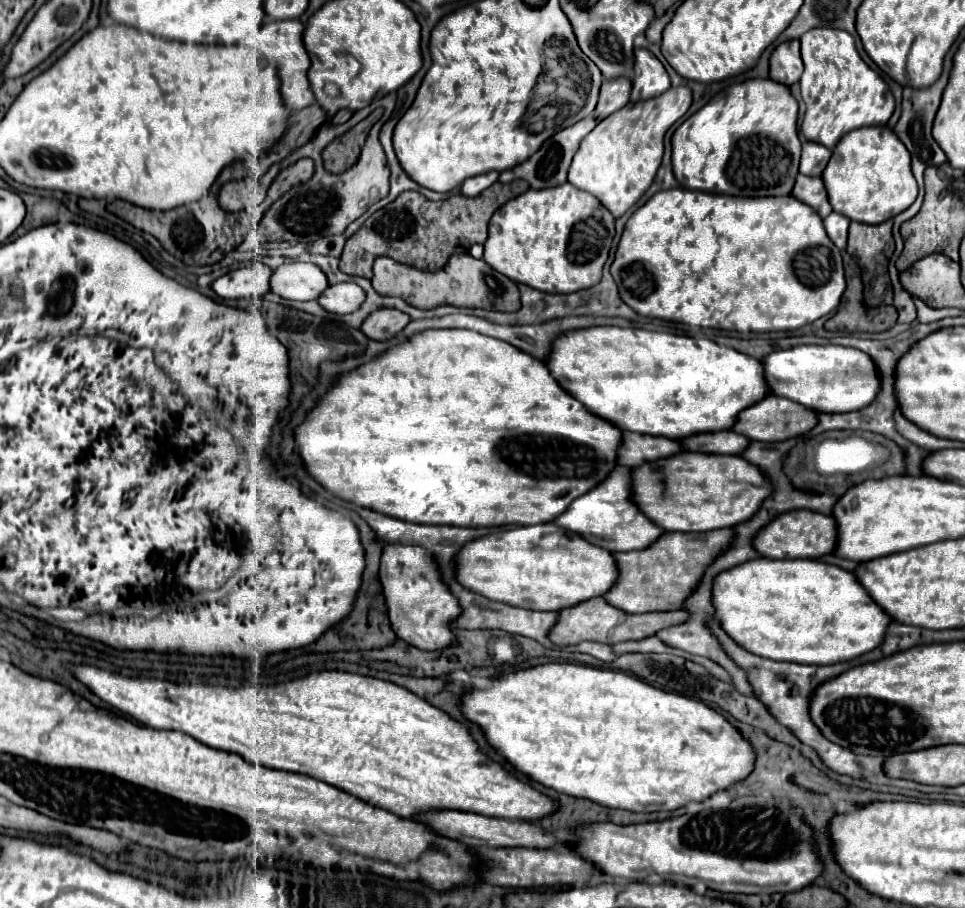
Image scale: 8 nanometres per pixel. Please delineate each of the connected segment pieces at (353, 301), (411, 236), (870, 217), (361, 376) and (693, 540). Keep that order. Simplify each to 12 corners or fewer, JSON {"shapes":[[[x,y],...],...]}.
{"shapes":[[[352,282],[328,286],[318,304],[334,314],[350,314],[364,302]],[[402,192],[346,240],[340,270],[372,278],[376,256],[440,270],[484,244],[490,216],[526,192],[474,198]],[[888,126],[848,132],[822,180],[832,208],[882,224],[918,196]],[[424,330],[294,428],[414,524],[552,522],[620,430],[542,360]],[[726,530],[664,532],[614,552],[604,600],[624,612],[678,610]]]}

